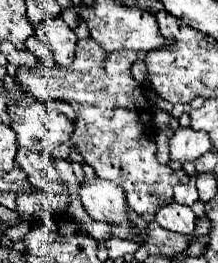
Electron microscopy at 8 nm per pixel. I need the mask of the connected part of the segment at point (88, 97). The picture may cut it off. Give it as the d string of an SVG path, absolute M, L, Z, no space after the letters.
M93 38L77 40L77 52L75 60L71 66L53 66L53 68L43 68L35 66L33 70L27 70L25 66L17 68L17 80L23 84L23 88L37 96L39 100L63 100L69 102L77 114L77 124L71 136L73 146L81 152L87 164L95 168L95 174L103 180L111 180L119 184L125 190L127 204L145 220L153 220L155 210L159 206L173 202L171 190L175 184L185 184L189 182L189 176L185 172L175 172L169 166L163 166L155 158L155 142L151 140L153 128L151 128L151 102L145 98L143 88L131 78L131 64L137 60L133 50L119 50L119 52L105 52L99 50L99 44Z

